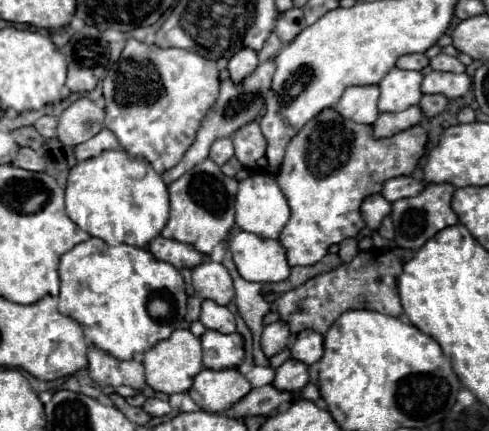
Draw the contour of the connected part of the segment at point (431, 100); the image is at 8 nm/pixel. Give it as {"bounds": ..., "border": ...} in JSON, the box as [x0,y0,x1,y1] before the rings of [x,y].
{"bounds":[419,94,447,118],"border":[[[427,94],[421,98],[419,106],[423,108],[425,112],[425,118],[433,118],[437,114],[441,114],[447,106],[447,98],[445,96],[439,96],[439,94]]]}

